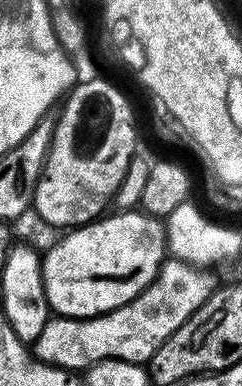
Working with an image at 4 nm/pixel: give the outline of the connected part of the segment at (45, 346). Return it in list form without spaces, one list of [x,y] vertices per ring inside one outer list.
[[[167,258],[156,278],[132,302],[99,316],[75,320],[73,316],[55,315],[50,318],[40,336],[32,343],[32,352],[43,364],[67,370],[89,370],[101,360],[123,360],[145,365],[156,350],[211,296],[216,281],[210,270],[194,267],[186,261]]]

